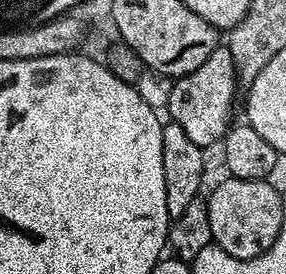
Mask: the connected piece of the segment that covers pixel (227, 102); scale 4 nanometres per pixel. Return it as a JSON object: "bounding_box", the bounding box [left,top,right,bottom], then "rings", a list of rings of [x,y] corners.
{"bounding_box":[166,46,240,149],"rings":[[[219,46],[204,58],[201,66],[196,66],[188,74],[177,77],[170,88],[170,97],[166,100],[166,108],[170,111],[169,119],[196,142],[202,149],[210,143],[221,141],[231,127],[230,115],[234,112],[234,95],[240,91],[236,83],[236,73],[232,54],[224,46]]]}

